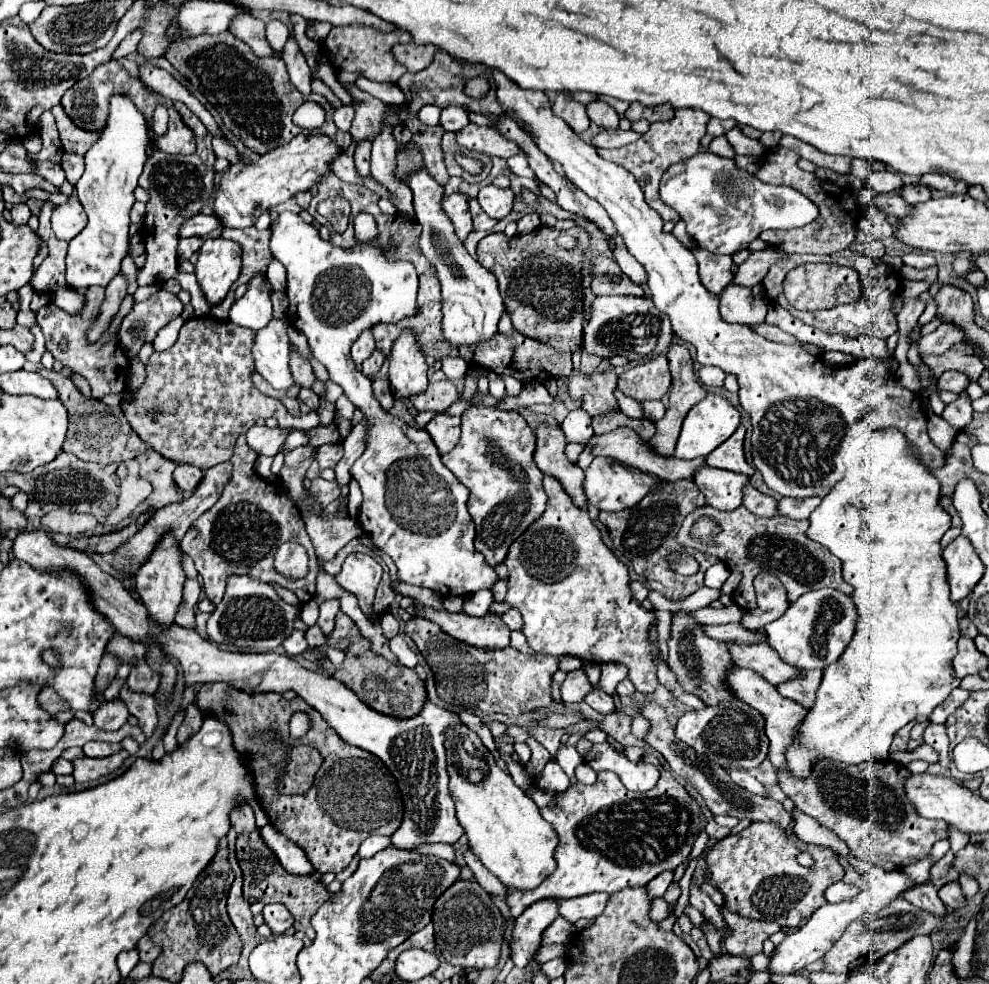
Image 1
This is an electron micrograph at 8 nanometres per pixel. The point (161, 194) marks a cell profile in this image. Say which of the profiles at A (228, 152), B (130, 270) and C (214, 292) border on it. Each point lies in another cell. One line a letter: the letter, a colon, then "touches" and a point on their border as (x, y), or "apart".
A: touches (212, 147)
B: touches (136, 278)
C: touches (202, 292)

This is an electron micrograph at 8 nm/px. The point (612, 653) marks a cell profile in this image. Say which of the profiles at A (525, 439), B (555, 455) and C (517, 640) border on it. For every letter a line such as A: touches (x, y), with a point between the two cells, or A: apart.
A: touches (534, 520)
B: touches (565, 490)
C: touches (527, 642)

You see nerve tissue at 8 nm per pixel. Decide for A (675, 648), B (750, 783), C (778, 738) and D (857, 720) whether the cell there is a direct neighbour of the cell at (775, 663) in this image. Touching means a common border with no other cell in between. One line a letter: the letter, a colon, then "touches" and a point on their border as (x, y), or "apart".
A: touches (729, 654)
B: apart
C: touches (756, 673)
D: apart

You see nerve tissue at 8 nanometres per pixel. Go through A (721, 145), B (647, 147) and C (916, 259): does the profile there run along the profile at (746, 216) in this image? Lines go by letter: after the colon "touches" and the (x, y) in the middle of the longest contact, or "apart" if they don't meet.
A: touches (717, 154)
B: touches (661, 179)
C: apart

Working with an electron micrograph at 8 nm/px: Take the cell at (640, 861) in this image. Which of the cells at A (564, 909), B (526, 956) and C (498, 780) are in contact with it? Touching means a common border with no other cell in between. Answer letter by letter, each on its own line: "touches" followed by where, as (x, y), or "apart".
A: touches (583, 895)
B: touches (536, 902)
C: touches (552, 856)

